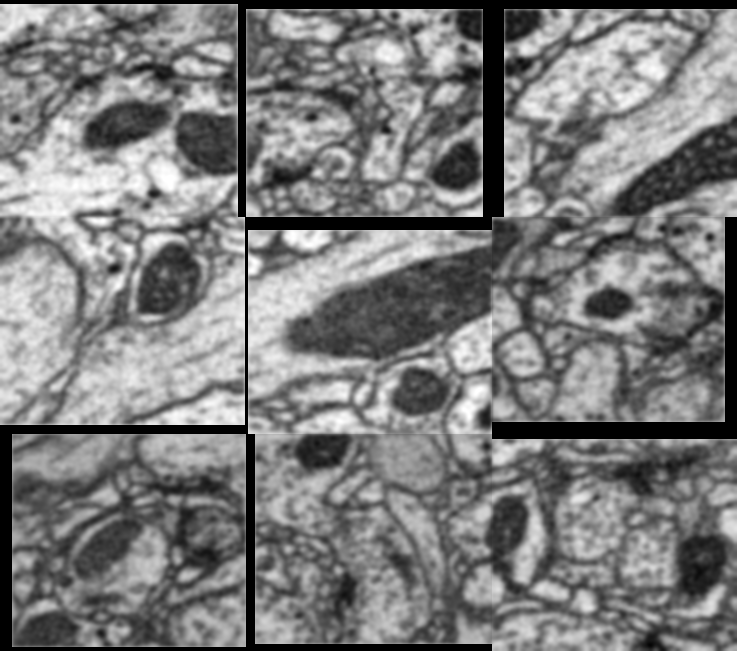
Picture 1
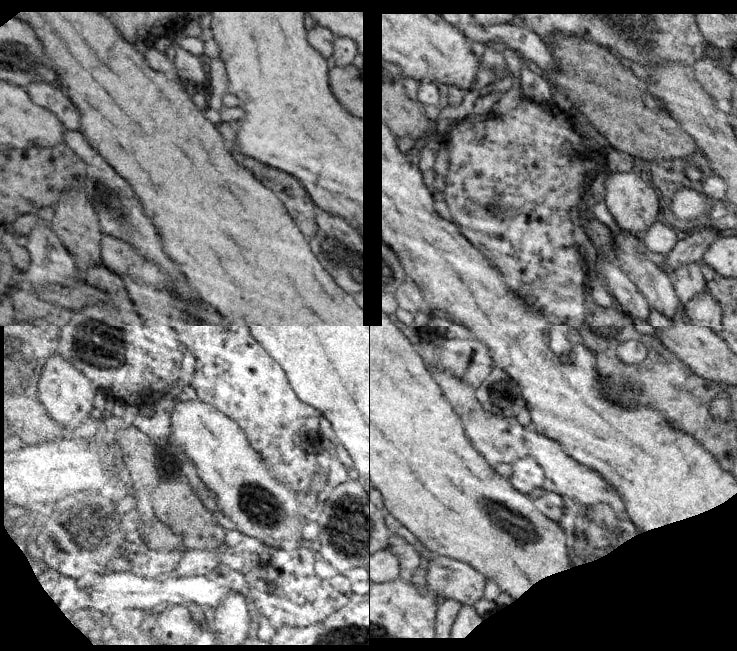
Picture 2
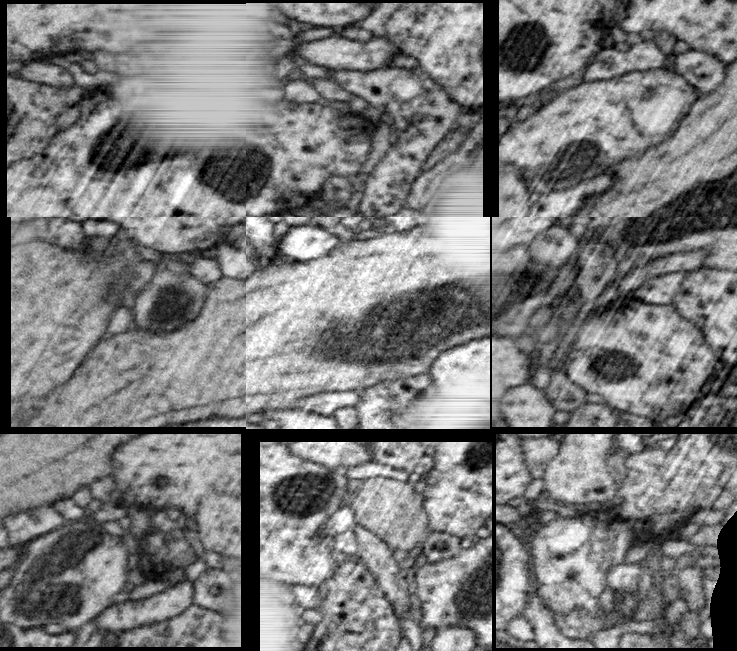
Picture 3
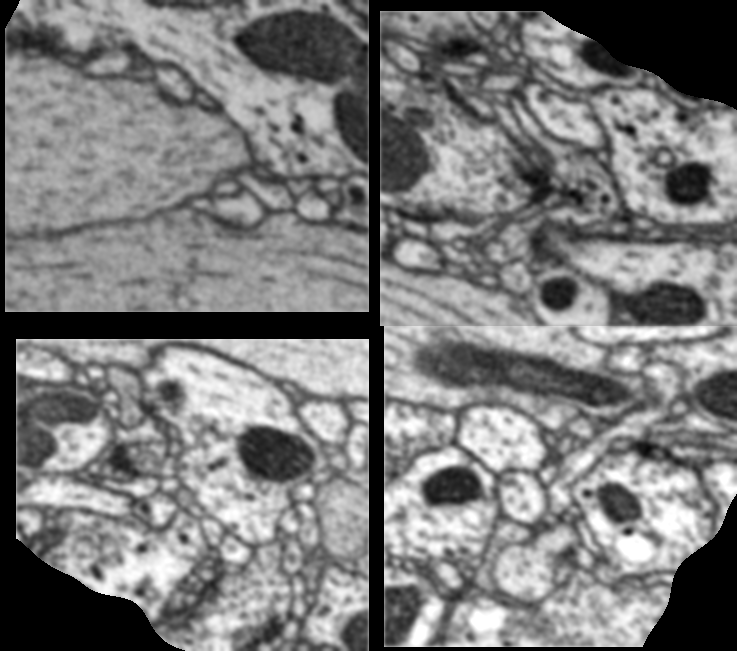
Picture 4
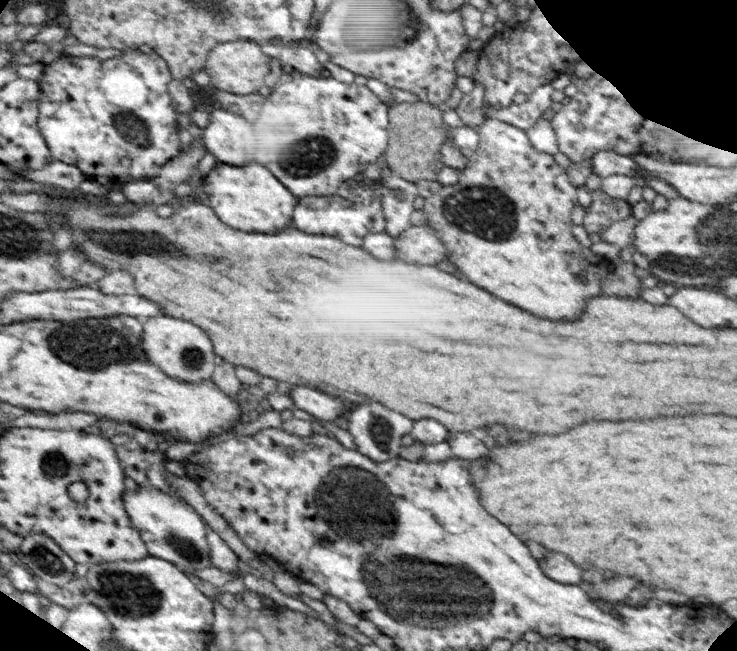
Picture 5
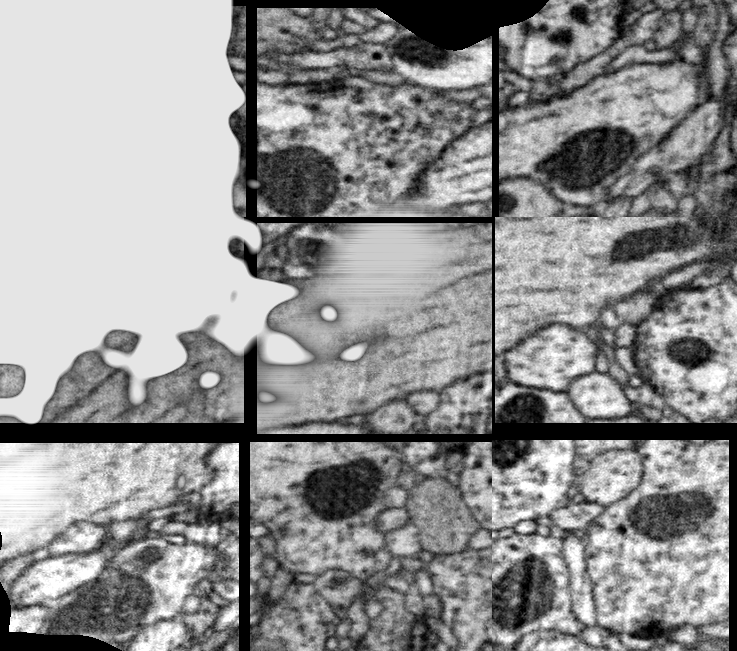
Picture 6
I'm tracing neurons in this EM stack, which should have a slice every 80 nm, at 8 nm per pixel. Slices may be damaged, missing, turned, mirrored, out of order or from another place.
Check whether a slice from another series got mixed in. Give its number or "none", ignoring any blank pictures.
2

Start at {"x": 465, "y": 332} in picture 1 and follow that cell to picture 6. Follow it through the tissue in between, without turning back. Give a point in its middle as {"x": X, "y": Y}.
{"x": 551, "y": 361}

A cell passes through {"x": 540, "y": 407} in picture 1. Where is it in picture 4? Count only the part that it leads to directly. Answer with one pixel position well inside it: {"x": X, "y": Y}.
{"x": 506, "y": 532}

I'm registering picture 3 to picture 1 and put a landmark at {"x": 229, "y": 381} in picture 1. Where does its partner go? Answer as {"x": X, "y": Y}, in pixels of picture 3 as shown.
{"x": 222, "y": 404}

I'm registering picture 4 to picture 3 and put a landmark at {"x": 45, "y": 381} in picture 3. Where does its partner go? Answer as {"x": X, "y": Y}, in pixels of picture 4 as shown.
{"x": 90, "y": 214}

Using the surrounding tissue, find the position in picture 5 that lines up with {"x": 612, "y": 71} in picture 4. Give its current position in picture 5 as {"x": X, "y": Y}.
{"x": 127, "y": 582}

